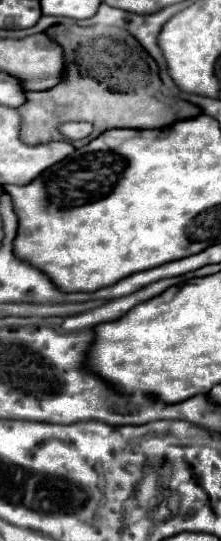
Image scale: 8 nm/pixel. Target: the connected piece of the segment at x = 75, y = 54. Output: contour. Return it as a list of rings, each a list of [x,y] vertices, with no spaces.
[[[53,26],[47,30],[49,36],[53,36],[59,44],[63,44],[65,52],[65,80],[57,84],[51,90],[45,92],[29,92],[29,104],[23,104],[19,108],[19,114],[23,116],[21,124],[21,140],[29,144],[41,144],[49,140],[59,140],[57,130],[65,122],[91,122],[93,124],[93,136],[87,136],[85,142],[91,138],[97,138],[103,130],[109,128],[165,128],[171,126],[177,120],[193,118],[201,114],[201,108],[177,98],[177,106],[169,106],[169,110],[157,110],[157,96],[161,90],[161,78],[159,78],[159,66],[157,62],[143,50],[143,46],[121,28],[111,26]]]

